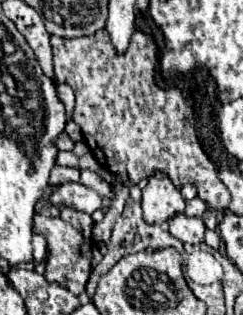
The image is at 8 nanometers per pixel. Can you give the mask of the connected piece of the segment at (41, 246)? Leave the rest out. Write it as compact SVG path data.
M34 233L32 246L33 261L22 263L22 268L25 268L27 270L34 270L35 266L44 259L47 250L47 242L42 235Z

